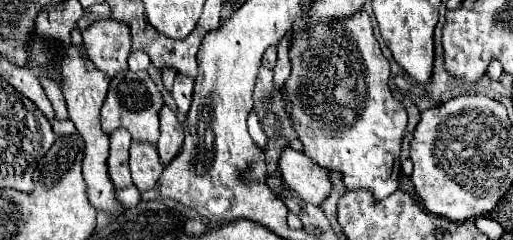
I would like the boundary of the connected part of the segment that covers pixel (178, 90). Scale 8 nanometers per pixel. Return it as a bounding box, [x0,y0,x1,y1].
[172,75,194,115]

